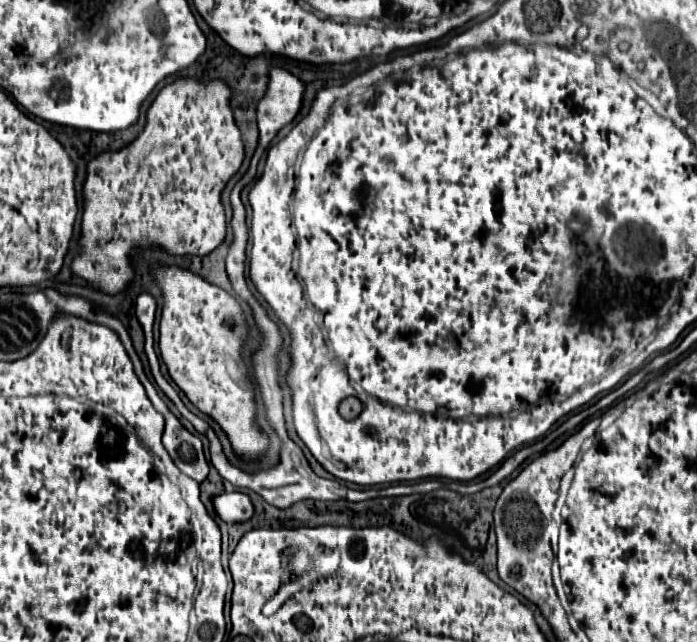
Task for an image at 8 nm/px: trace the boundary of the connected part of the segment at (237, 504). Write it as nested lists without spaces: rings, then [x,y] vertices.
[[[225,492],[215,498],[215,512],[227,524],[247,522],[253,516],[253,502],[243,492]]]

